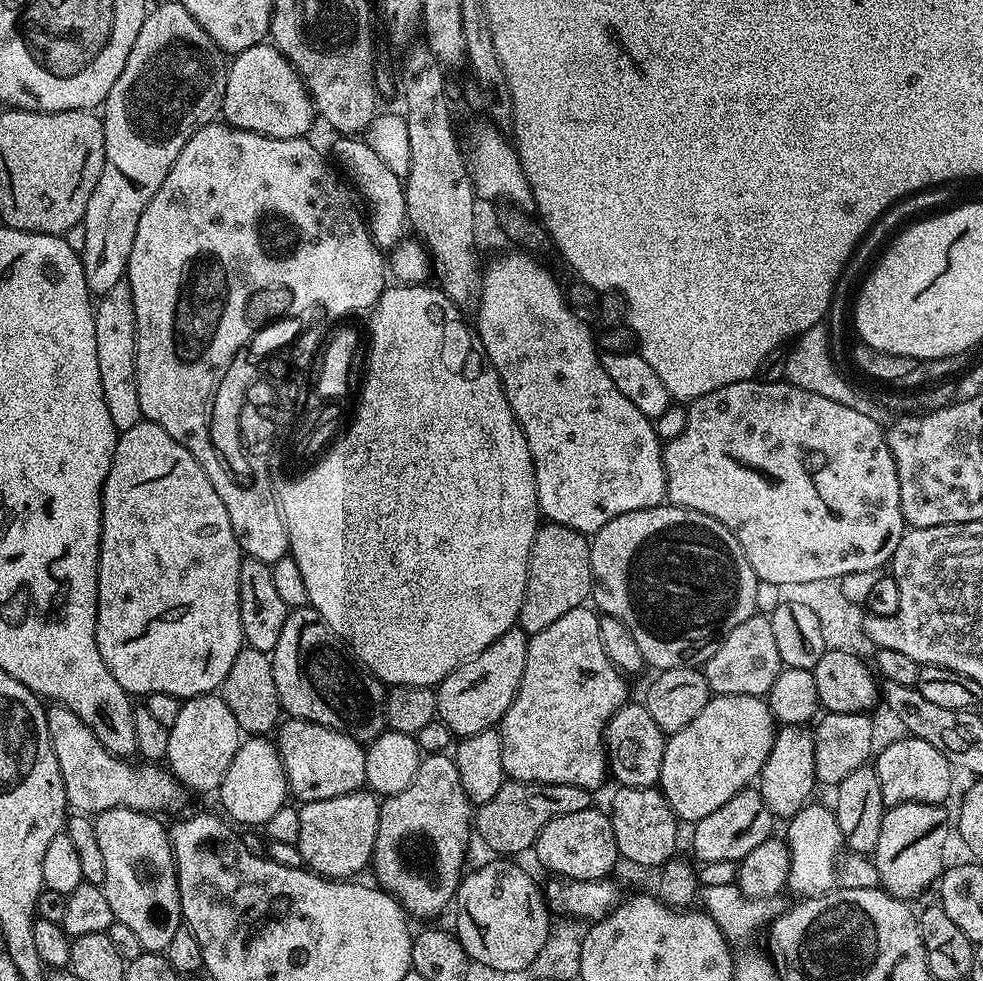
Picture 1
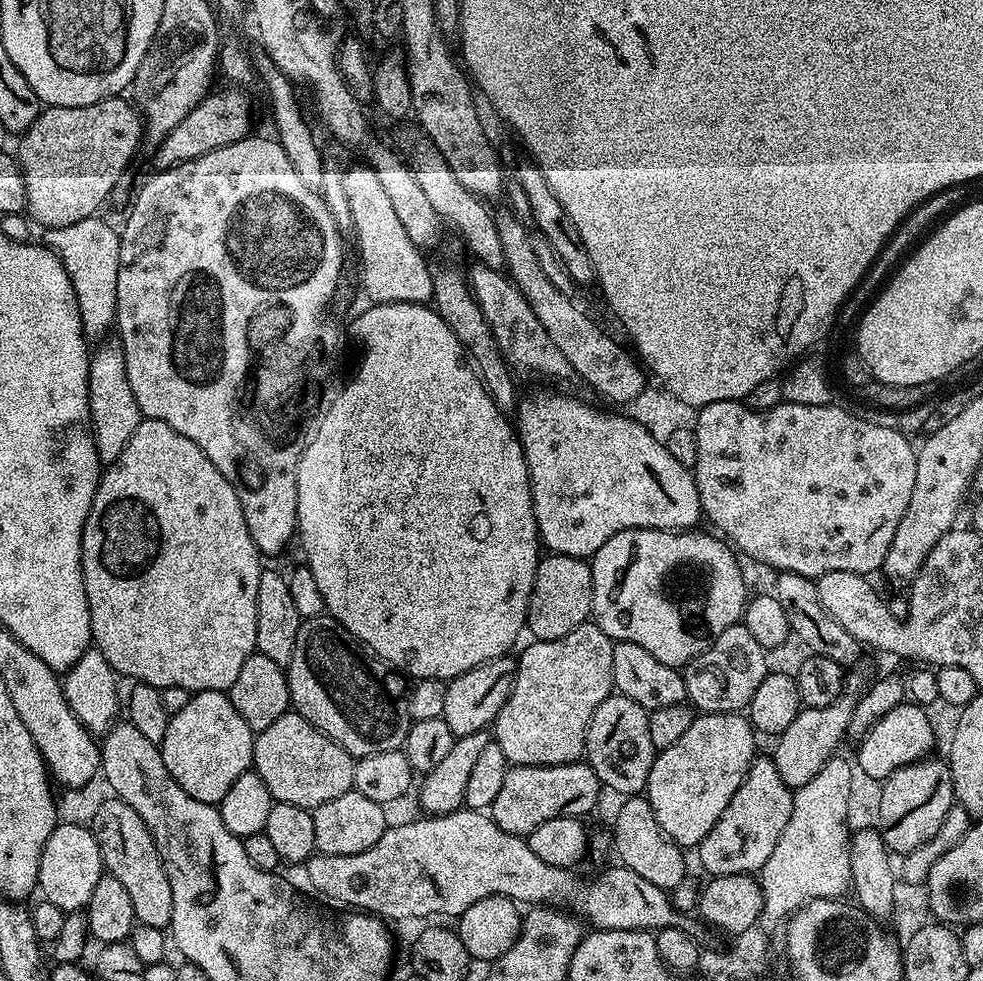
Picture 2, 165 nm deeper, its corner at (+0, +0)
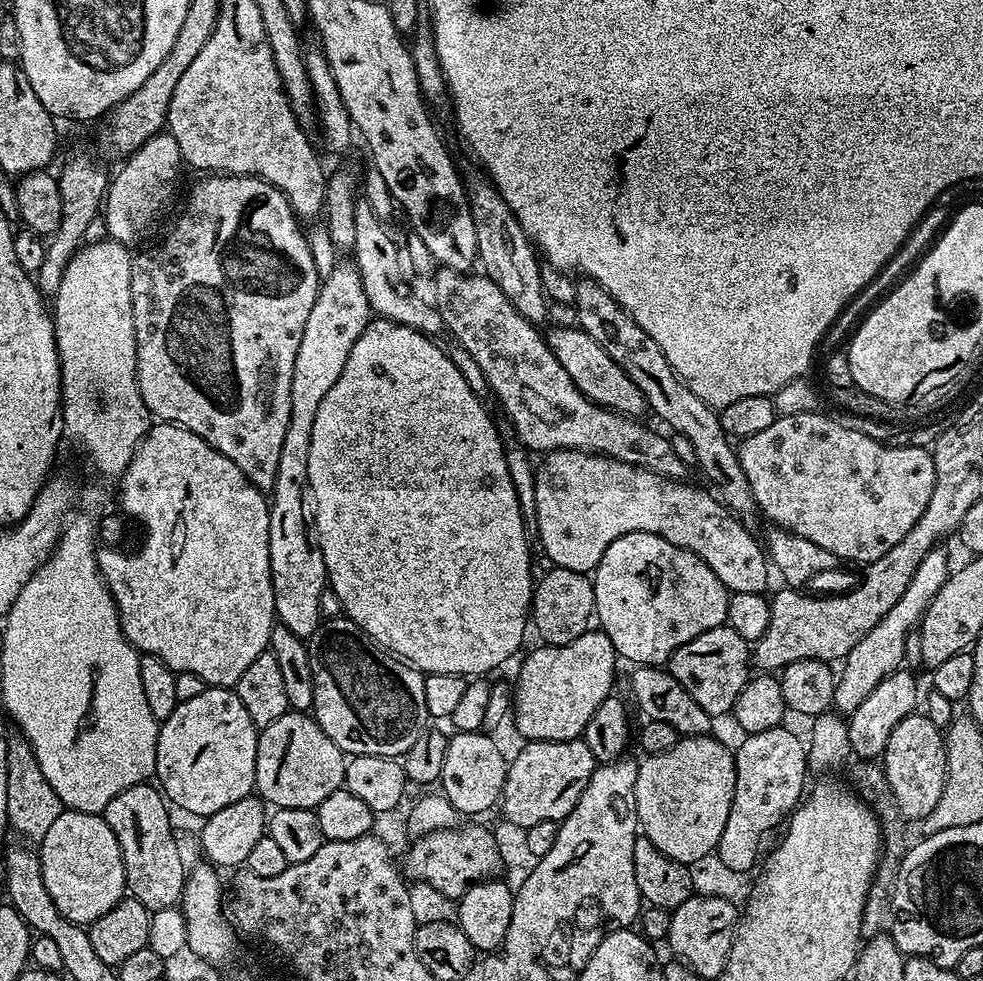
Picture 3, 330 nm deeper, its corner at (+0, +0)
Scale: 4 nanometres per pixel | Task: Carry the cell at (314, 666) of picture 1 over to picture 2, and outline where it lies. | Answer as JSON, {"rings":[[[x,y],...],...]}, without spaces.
{"rings":[[[332,616],[301,619],[293,657],[286,667],[288,698],[291,707],[306,722],[310,722],[323,735],[340,744],[353,758],[370,754],[399,752],[406,742],[406,734],[414,723],[408,713],[409,685],[401,673],[390,670],[379,656],[368,651],[363,644],[352,639],[342,625]]]}

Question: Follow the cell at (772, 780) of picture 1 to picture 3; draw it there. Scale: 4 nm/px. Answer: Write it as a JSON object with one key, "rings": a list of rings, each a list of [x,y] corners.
{"rings":[[[942,546],[932,548],[931,552],[922,558],[902,597],[884,615],[882,622],[878,622],[878,626],[874,626],[874,630],[870,630],[870,634],[862,637],[858,646],[854,646],[854,650],[850,650],[850,654],[844,657],[842,661],[844,669],[839,669],[832,699],[837,713],[850,714],[858,710],[858,706],[862,706],[864,699],[870,695],[870,690],[874,690],[874,686],[878,686],[882,678],[886,678],[903,665],[900,663],[904,660],[904,654],[909,651],[907,640],[910,633],[919,625],[928,605],[950,575],[948,554],[943,548]]]}

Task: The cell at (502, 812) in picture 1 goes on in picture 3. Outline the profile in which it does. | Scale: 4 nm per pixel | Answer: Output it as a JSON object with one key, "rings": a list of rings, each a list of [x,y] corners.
{"rings":[[[582,738],[566,742],[529,740],[523,746],[516,757],[508,760],[504,792],[498,805],[499,811],[504,811],[503,819],[526,829],[538,826],[538,822],[565,820],[570,810],[578,806],[582,790],[586,790],[598,766],[590,746]]]}

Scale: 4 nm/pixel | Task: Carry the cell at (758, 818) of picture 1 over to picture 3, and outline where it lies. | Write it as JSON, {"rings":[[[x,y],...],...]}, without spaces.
{"rings":[[[788,726],[749,732],[743,739],[734,748],[734,798],[730,802],[726,830],[722,830],[715,855],[720,856],[722,862],[730,866],[730,870],[751,873],[761,859],[760,843],[763,842],[764,835],[774,831],[776,827],[779,829],[801,803],[806,792],[804,779],[809,778],[810,771],[805,741],[800,741]]]}

